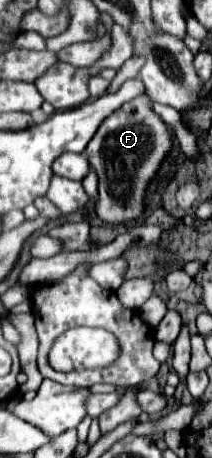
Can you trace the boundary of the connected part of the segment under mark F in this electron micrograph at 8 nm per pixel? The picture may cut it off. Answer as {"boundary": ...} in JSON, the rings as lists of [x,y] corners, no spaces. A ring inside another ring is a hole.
{"boundary":[[[145,95],[135,97],[133,101],[127,101],[125,105],[115,109],[87,145],[89,163],[99,177],[95,215],[109,223],[125,223],[141,217],[147,183],[159,169],[169,149],[169,131],[161,117],[153,113],[151,103]]]}

